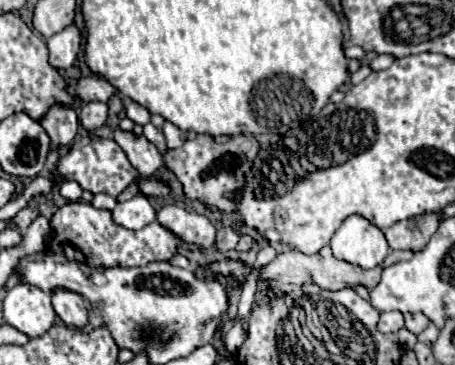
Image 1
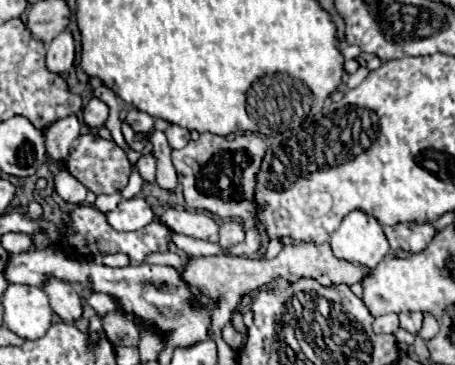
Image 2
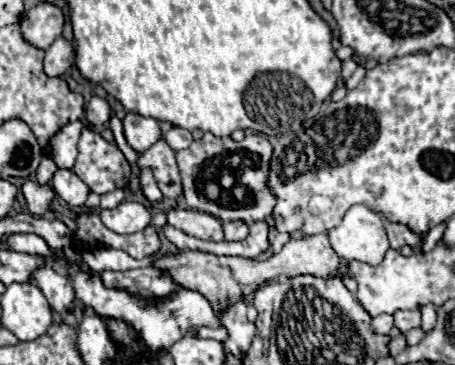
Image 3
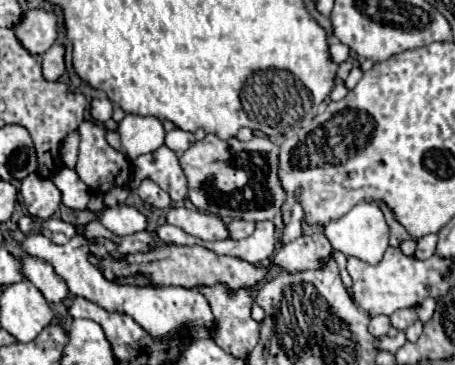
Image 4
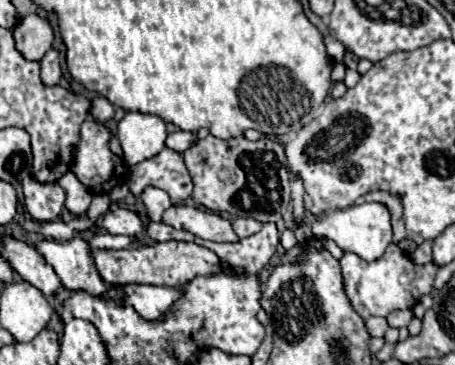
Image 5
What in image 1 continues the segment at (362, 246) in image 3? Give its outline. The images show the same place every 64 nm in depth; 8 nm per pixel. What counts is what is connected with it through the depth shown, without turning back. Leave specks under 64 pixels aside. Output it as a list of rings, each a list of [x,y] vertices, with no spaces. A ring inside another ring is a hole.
[[[362,216],[346,218],[332,236],[330,248],[338,260],[356,264],[360,268],[374,268],[390,254],[382,230]]]

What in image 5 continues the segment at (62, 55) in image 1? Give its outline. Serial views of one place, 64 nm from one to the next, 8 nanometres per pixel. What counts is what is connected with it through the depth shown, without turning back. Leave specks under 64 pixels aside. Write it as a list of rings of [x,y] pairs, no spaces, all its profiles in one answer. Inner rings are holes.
[[[48,50],[44,54],[44,58],[40,60],[40,66],[42,66],[42,82],[46,86],[54,86],[58,84],[58,80],[62,78],[62,66],[60,66],[60,54],[58,50]]]

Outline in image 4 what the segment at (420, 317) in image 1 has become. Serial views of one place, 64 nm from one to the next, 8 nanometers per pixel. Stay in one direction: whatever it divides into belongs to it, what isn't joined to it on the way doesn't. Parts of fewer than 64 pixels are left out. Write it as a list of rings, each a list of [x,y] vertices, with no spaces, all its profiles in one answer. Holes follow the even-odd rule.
[[[408,308],[408,310],[396,310],[396,312],[390,316],[390,320],[392,320],[392,326],[394,326],[394,328],[406,330],[410,324],[414,324],[414,322],[418,320],[418,316],[416,316],[416,312],[414,312],[412,308]]]

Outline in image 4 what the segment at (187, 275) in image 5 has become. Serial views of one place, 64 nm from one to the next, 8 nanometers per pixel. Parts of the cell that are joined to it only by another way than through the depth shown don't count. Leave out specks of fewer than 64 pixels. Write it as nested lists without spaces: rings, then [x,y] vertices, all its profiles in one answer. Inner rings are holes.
[[[168,244],[164,248],[154,248],[144,254],[128,254],[126,260],[102,260],[102,274],[112,280],[114,276],[128,276],[136,272],[146,272],[150,274],[152,282],[158,286],[182,286],[182,288],[202,288],[202,286],[216,286],[224,284],[230,290],[240,290],[240,288],[254,288],[260,280],[266,278],[270,266],[260,266],[260,264],[250,264],[240,258],[232,256],[218,256],[202,246],[174,246]]]

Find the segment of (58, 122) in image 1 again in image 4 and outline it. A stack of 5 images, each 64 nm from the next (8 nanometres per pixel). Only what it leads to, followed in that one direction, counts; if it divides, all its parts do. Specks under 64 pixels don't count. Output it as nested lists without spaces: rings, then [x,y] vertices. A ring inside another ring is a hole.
[[[74,130],[74,132],[70,132],[64,138],[64,144],[60,146],[62,164],[66,168],[74,168],[74,164],[76,164],[76,158],[78,158],[78,142],[80,142],[80,136],[78,136],[78,130]]]

